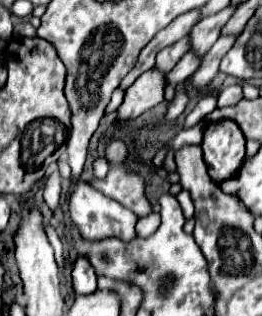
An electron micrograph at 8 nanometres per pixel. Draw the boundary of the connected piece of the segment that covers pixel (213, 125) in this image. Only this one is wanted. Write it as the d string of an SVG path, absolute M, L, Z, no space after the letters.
M231 119L211 121L203 129L203 159L215 183L229 179L241 167L245 157L245 137Z

